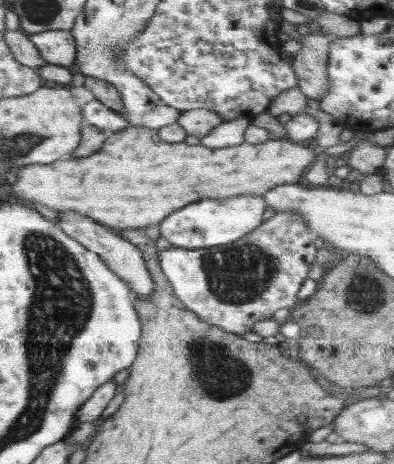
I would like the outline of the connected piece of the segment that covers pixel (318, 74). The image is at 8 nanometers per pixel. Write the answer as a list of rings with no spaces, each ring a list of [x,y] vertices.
[[[325,33],[304,35],[301,49],[293,53],[292,67],[298,78],[300,91],[314,101],[320,101],[328,91],[328,49],[330,39]]]

